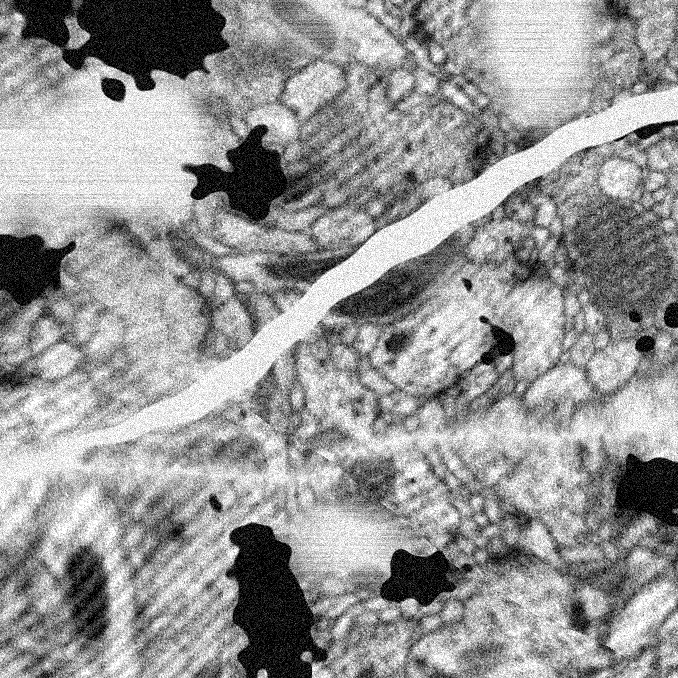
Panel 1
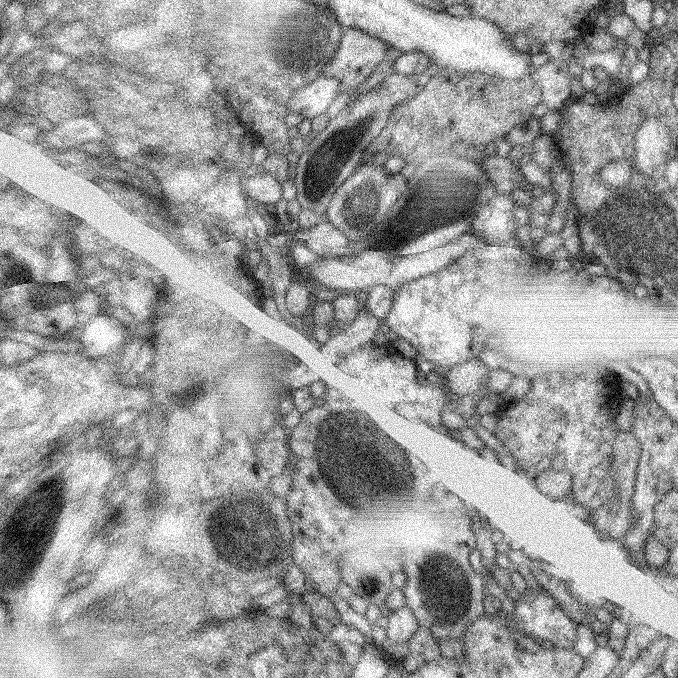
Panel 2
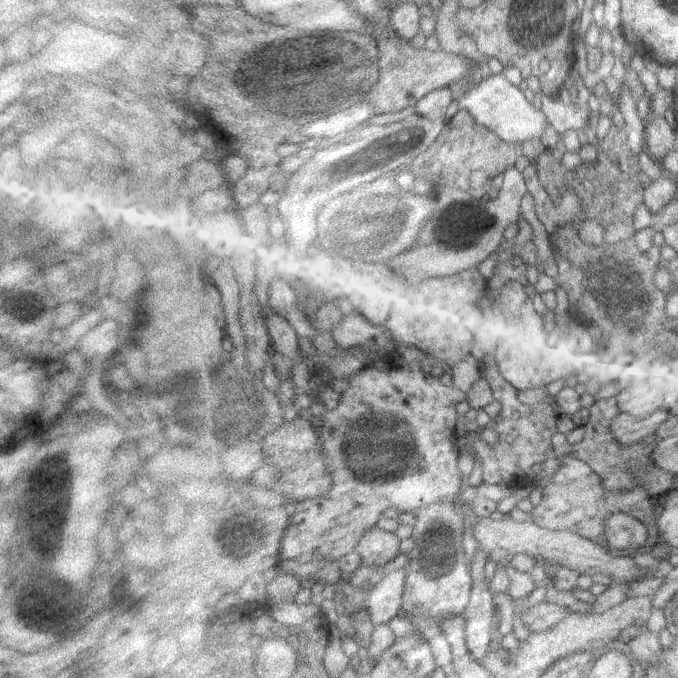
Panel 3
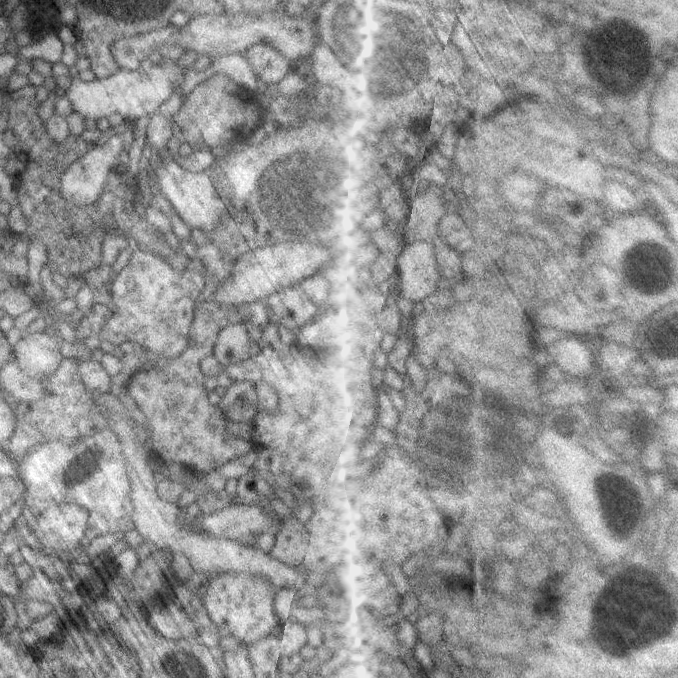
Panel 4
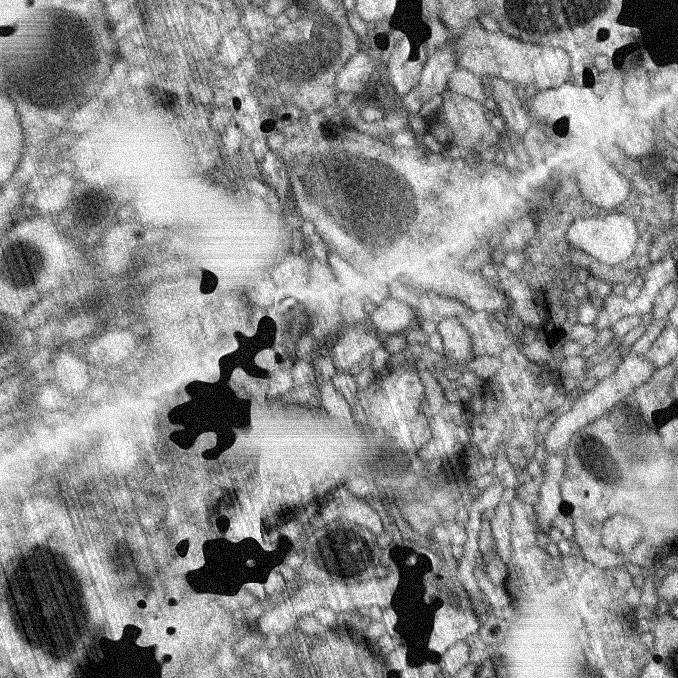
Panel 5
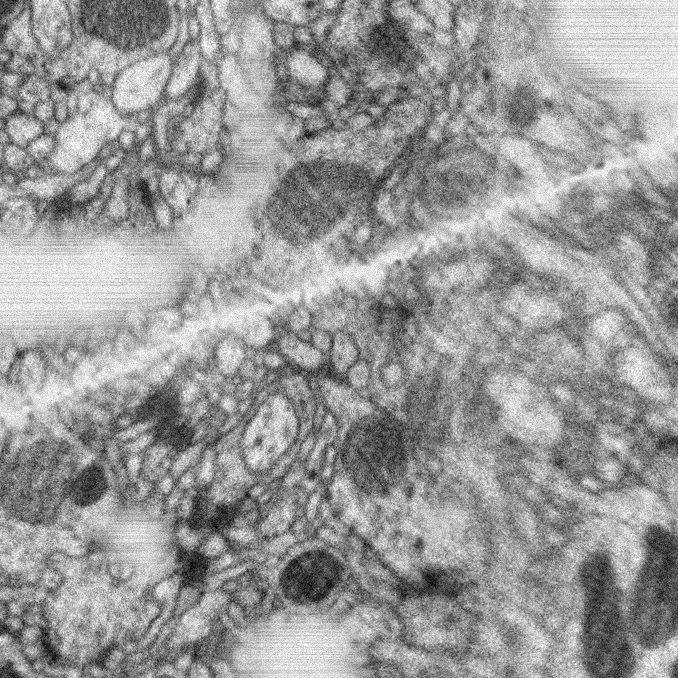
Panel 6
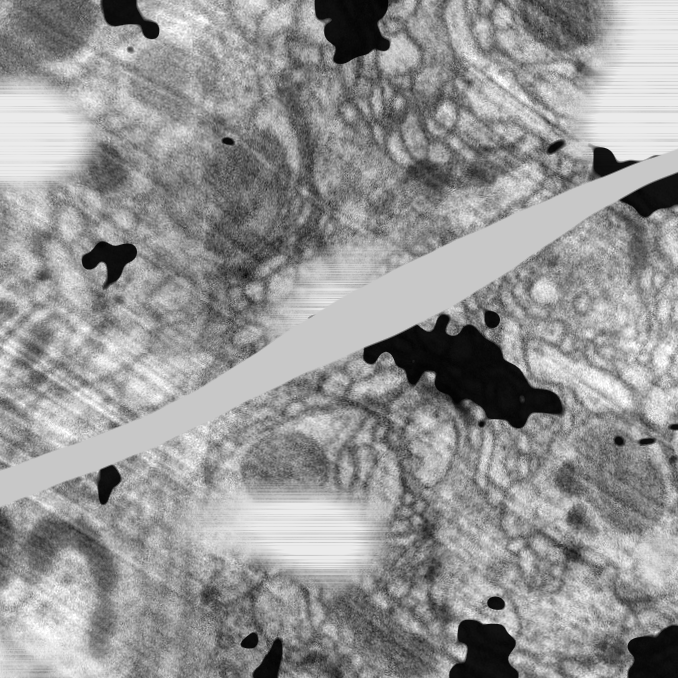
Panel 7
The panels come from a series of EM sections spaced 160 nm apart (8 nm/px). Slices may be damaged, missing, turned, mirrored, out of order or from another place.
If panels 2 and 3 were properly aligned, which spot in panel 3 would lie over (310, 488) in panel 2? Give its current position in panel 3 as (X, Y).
(326, 481)

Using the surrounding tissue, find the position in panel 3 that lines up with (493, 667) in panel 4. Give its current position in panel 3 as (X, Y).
(185, 632)

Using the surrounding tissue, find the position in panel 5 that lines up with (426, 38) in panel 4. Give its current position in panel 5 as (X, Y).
(243, 66)

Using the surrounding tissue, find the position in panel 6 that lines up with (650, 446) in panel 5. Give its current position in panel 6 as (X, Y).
(16, 488)

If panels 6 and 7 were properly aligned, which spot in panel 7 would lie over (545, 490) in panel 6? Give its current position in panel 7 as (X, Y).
(131, 489)

